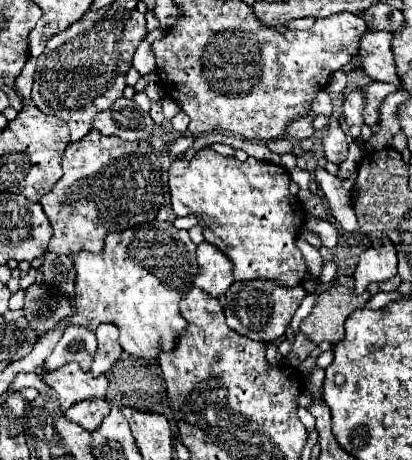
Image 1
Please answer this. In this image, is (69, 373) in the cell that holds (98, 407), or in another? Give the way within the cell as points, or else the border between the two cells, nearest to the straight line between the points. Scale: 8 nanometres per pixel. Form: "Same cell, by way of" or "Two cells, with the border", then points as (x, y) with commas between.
Two cells, with the border (65, 413), (76, 402), (90, 398), (106, 397)

